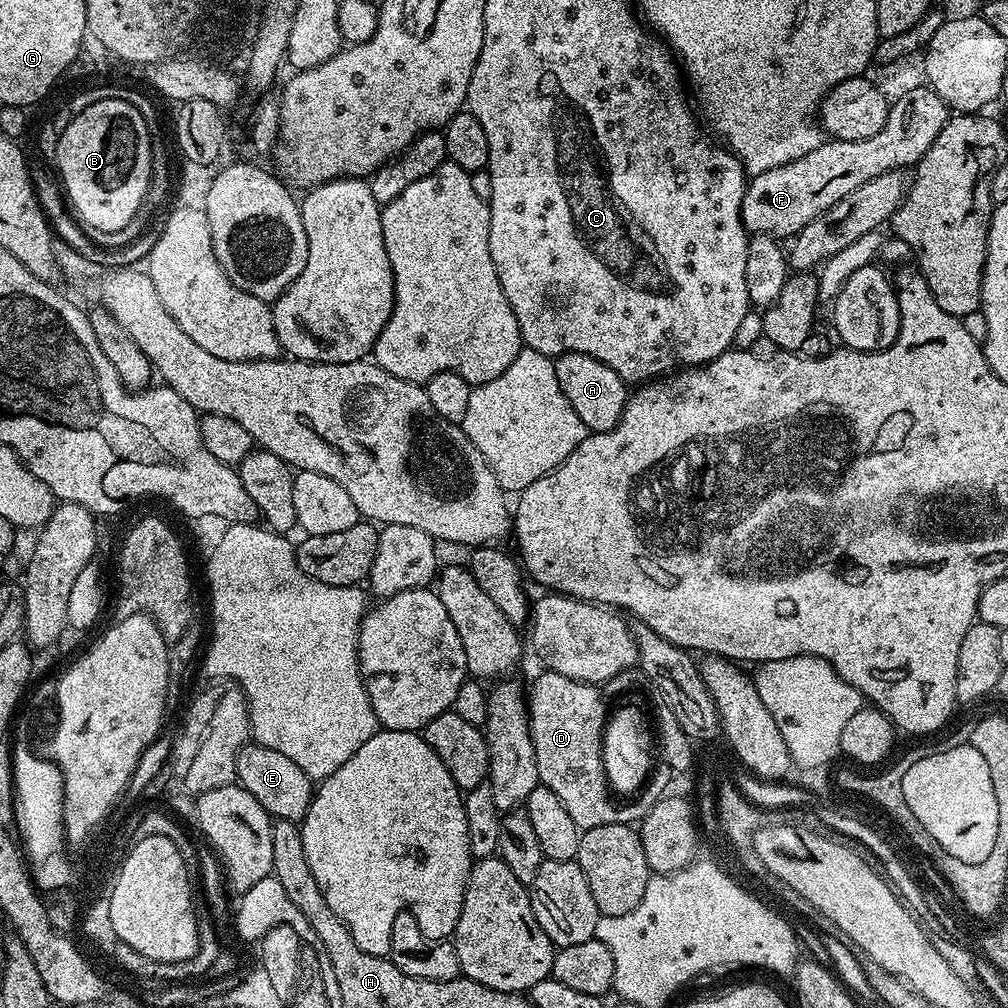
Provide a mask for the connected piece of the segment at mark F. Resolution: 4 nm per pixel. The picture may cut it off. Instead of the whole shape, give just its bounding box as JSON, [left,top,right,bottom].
[742,88,950,236]

